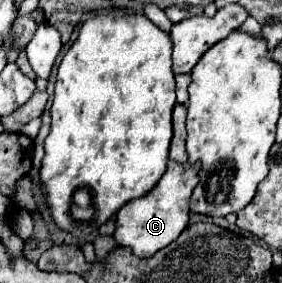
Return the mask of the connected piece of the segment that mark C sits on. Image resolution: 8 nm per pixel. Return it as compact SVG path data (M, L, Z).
M169 161L165 175L145 197L137 197L131 203L125 203L117 213L115 241L123 247L129 247L137 257L151 257L159 249L173 243L189 223L189 197L193 187L199 183L201 163L177 165Z

